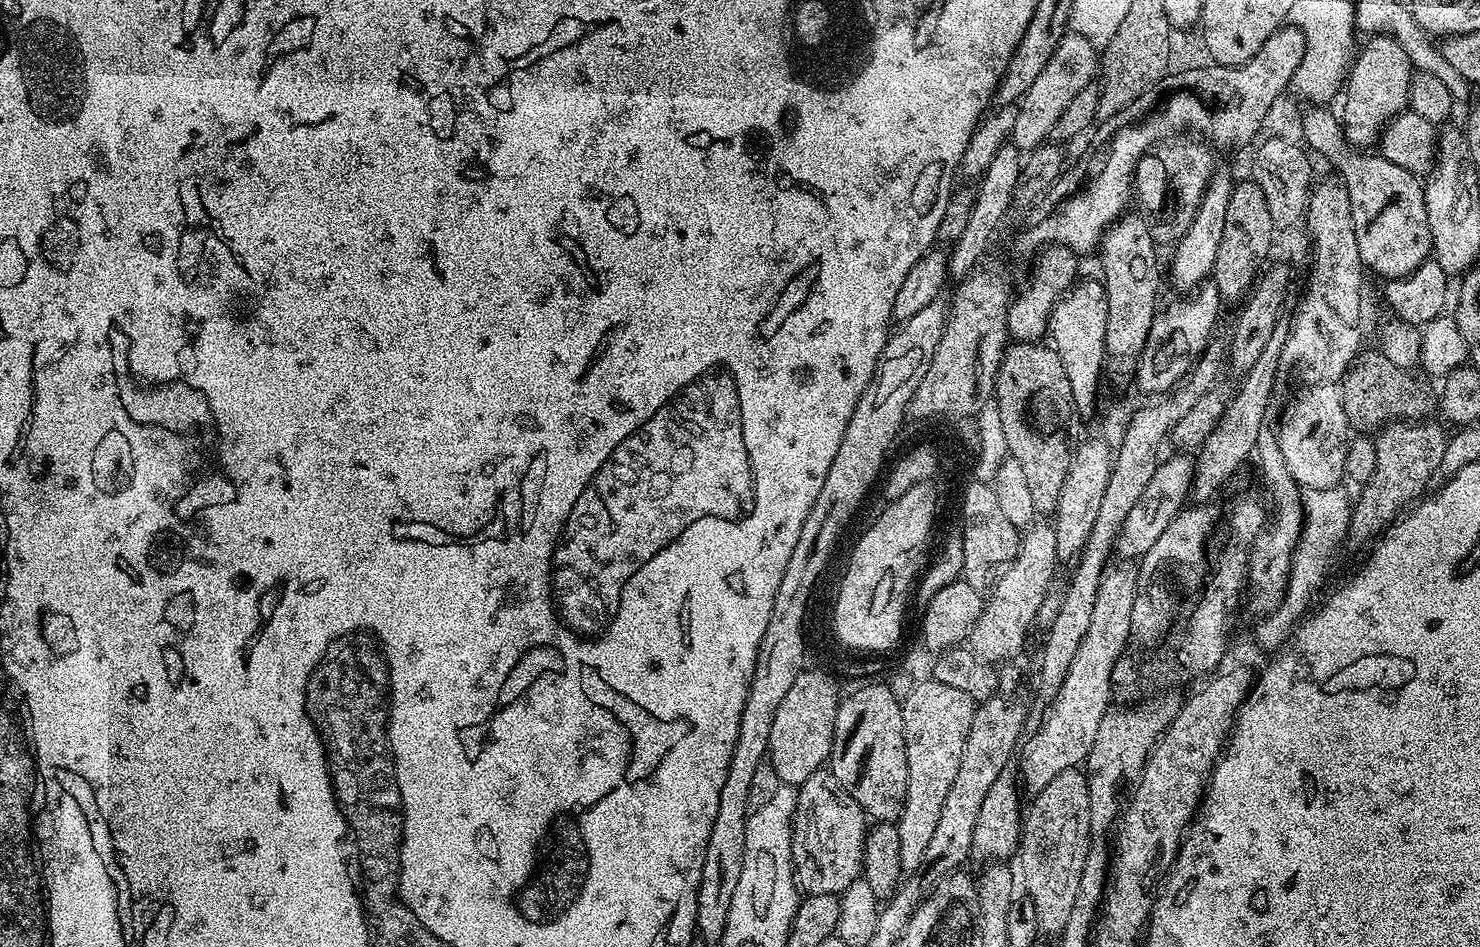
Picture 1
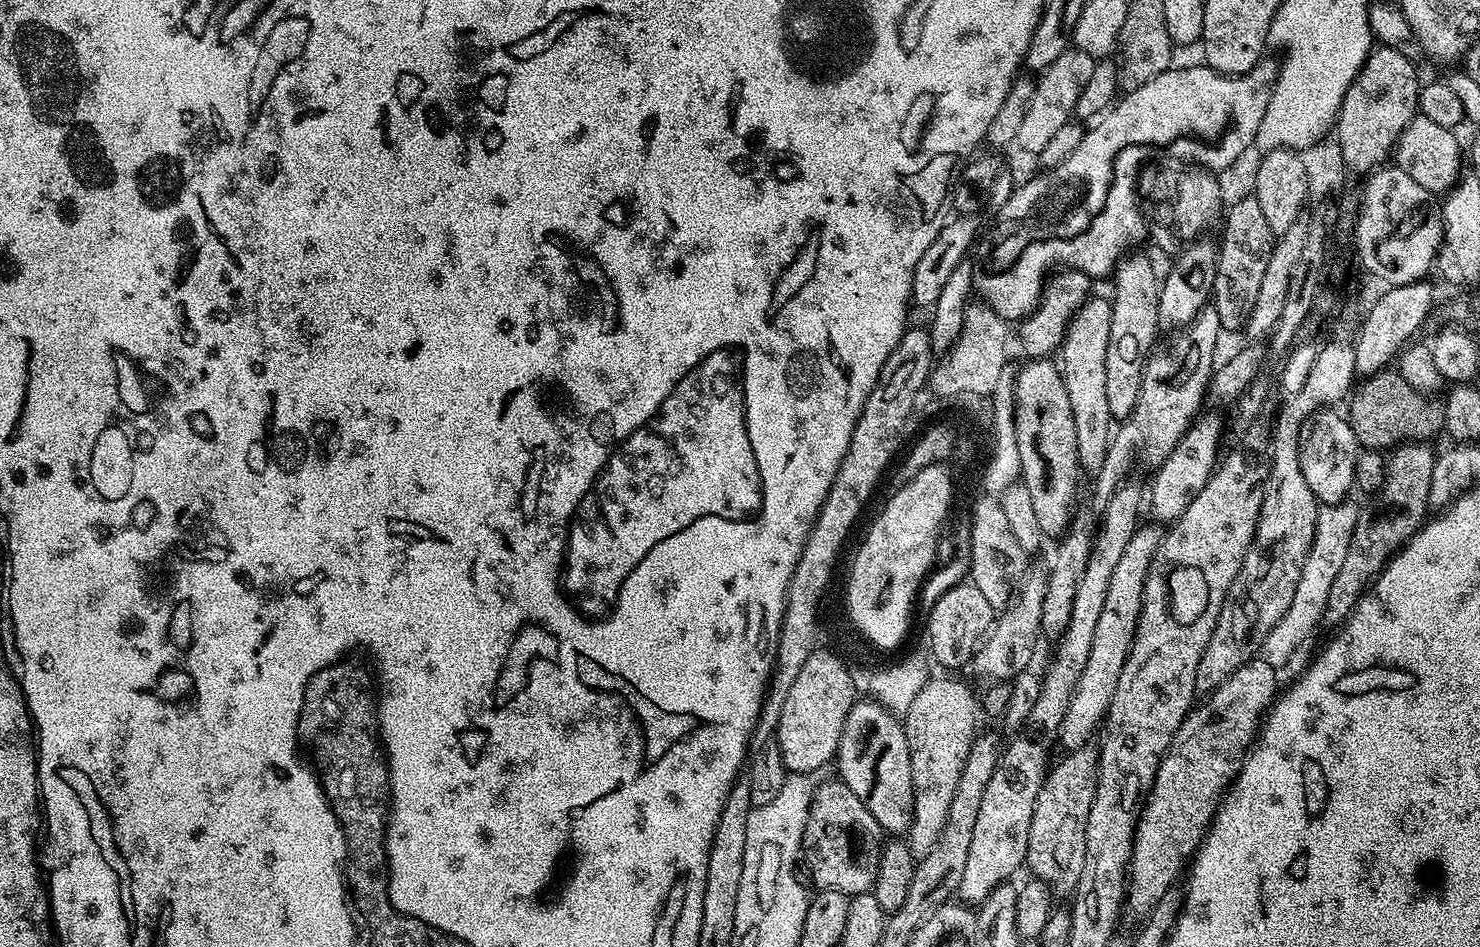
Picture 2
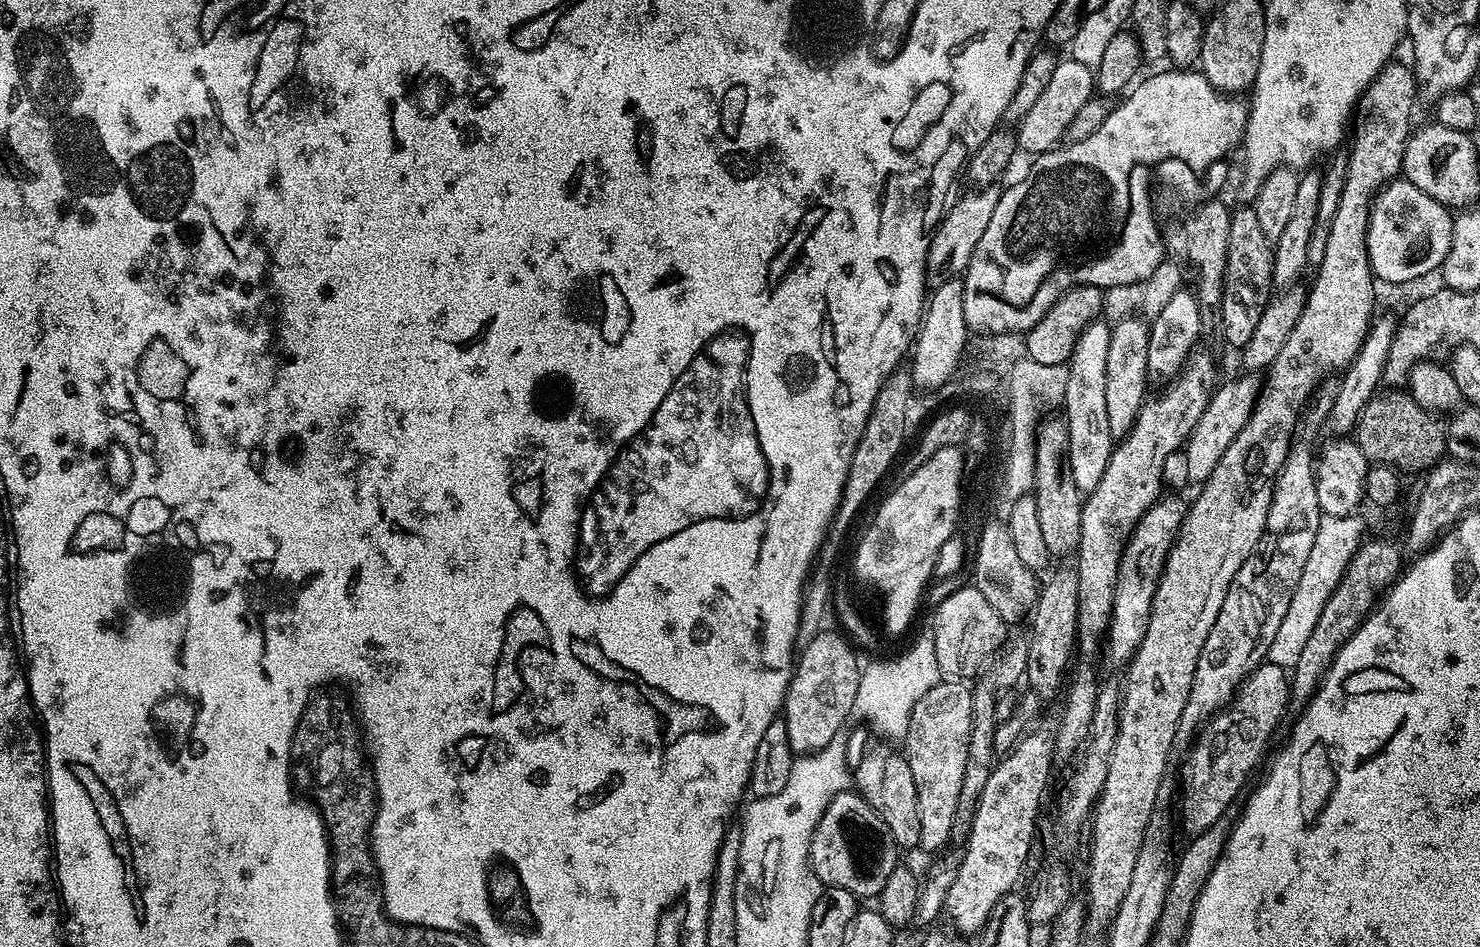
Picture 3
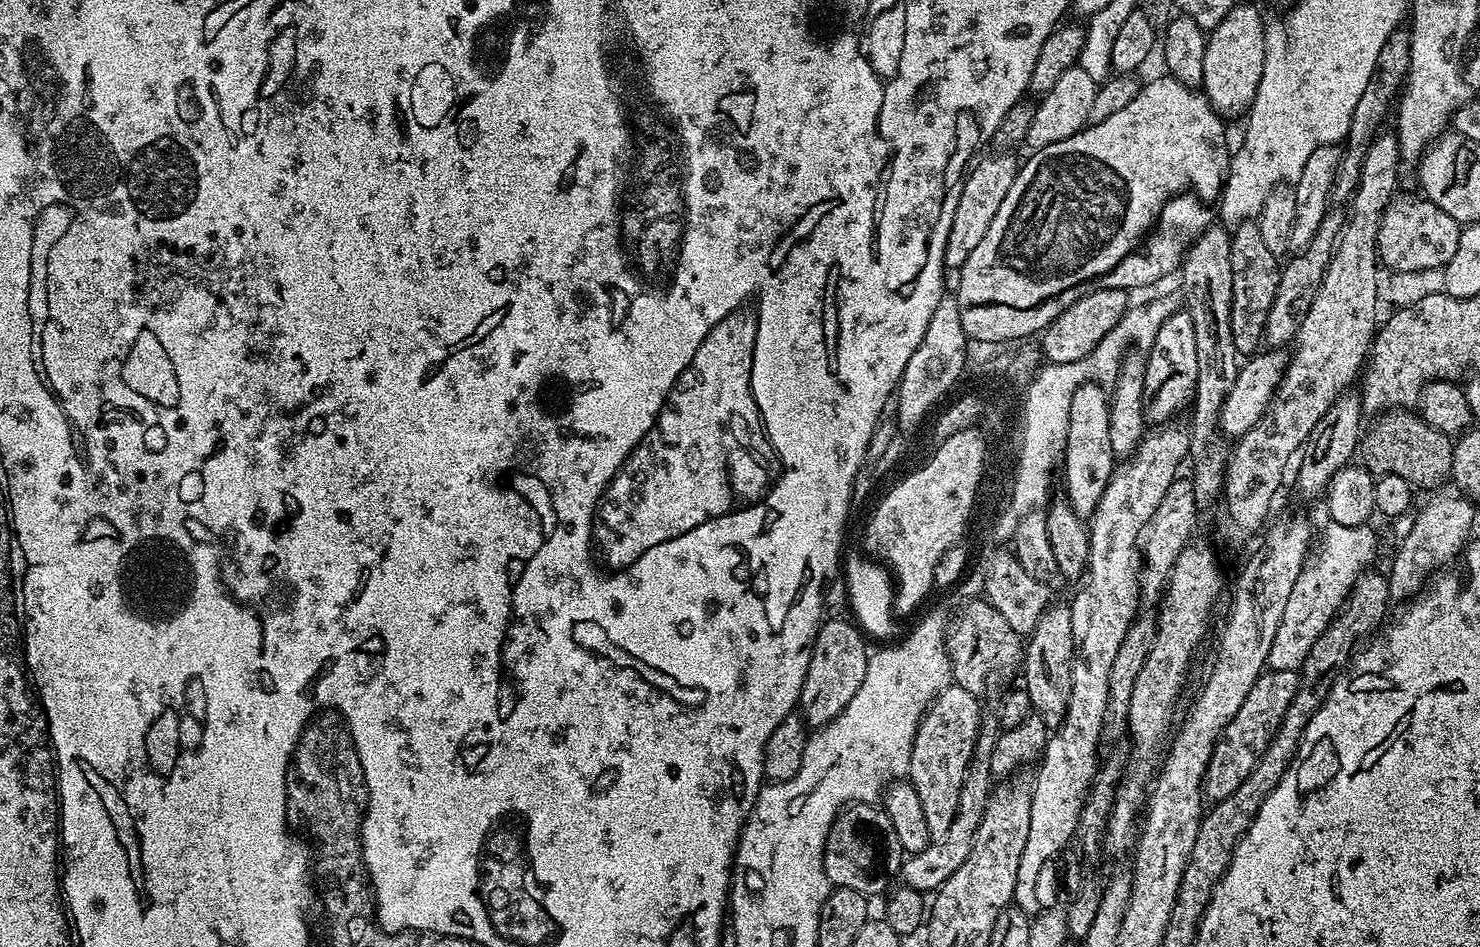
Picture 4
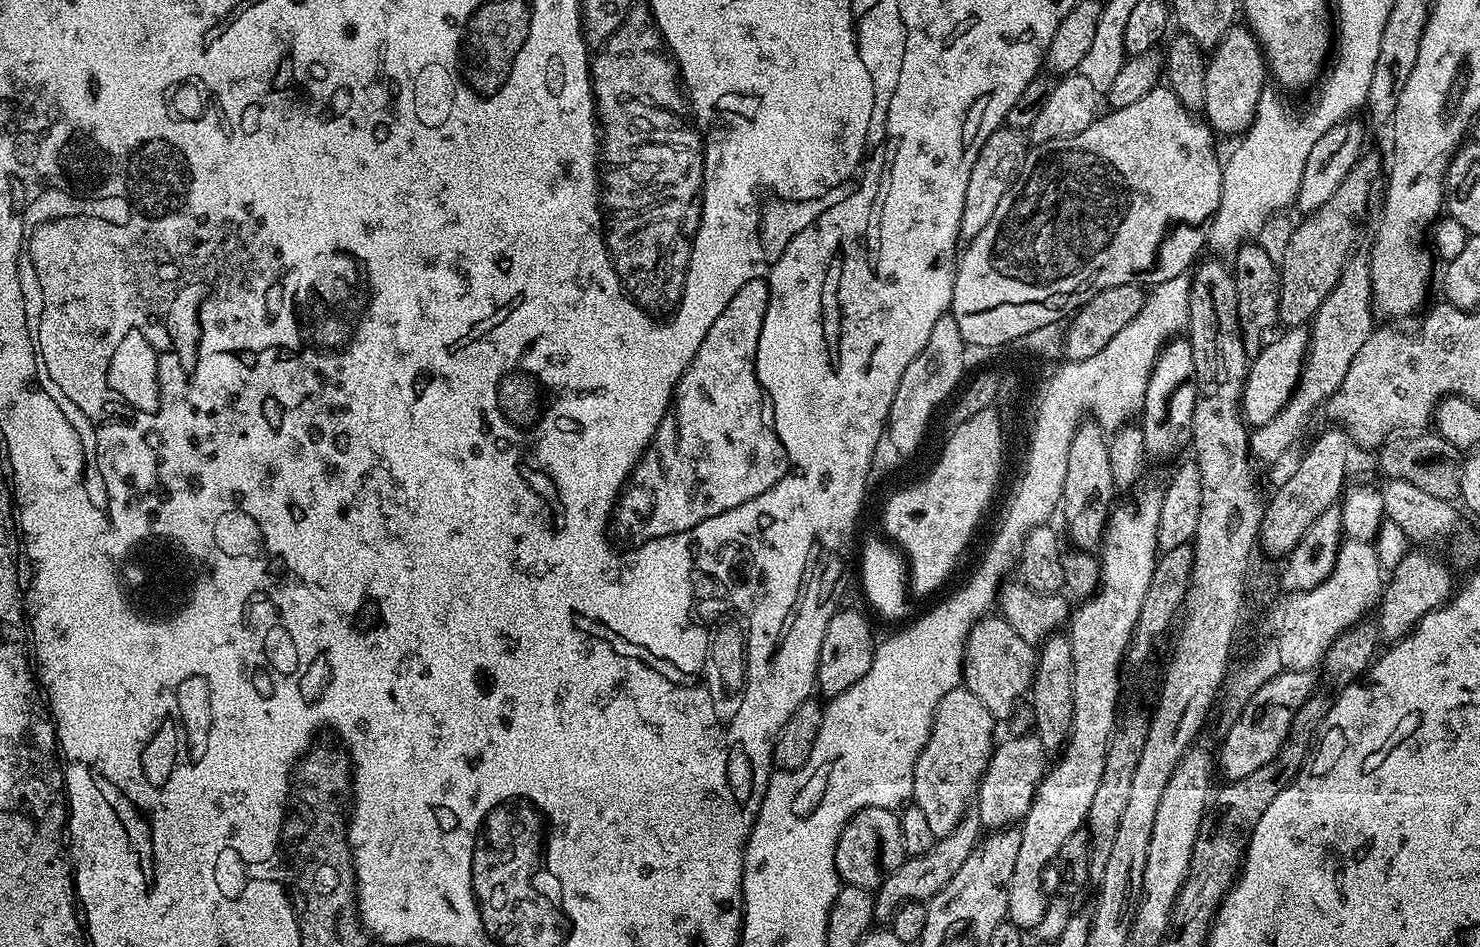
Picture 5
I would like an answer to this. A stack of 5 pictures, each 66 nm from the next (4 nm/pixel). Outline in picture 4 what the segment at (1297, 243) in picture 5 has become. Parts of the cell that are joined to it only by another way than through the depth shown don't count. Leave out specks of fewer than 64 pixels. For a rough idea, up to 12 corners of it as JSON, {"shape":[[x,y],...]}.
{"shape":[[1343,211],[1281,267],[1264,339],[1288,346],[1318,294]]}

